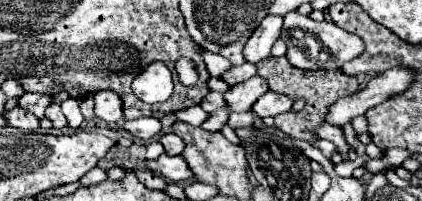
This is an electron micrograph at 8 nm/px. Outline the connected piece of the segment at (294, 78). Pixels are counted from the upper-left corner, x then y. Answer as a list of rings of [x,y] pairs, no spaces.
[[[269,56],[267,60],[259,62],[257,64],[257,70],[259,70],[259,76],[263,76],[267,82],[269,82],[269,88],[273,92],[281,92],[281,94],[287,94],[291,96],[293,100],[297,100],[299,96],[303,96],[307,100],[305,108],[301,112],[285,112],[281,116],[275,118],[275,126],[285,132],[287,136],[291,138],[297,138],[297,140],[303,140],[303,142],[309,142],[311,146],[319,140],[319,136],[315,134],[315,130],[325,124],[325,114],[329,112],[331,104],[345,98],[345,96],[351,96],[359,90],[359,82],[355,76],[347,76],[343,70],[301,70],[301,68],[295,68],[287,56]]]

